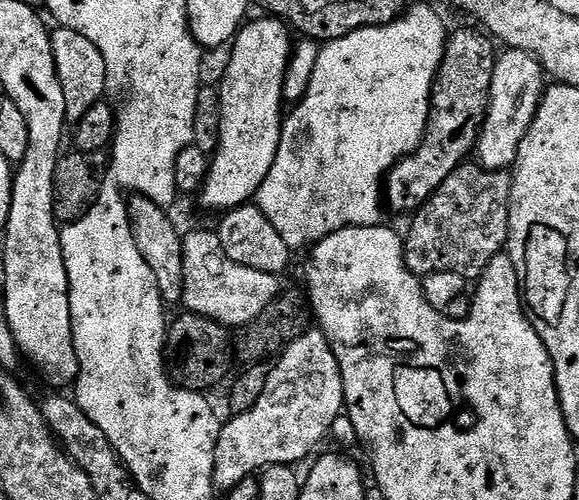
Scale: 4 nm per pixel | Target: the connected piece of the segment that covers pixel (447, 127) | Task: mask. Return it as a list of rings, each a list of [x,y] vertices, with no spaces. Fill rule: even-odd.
[[[465,28],[448,37],[444,62],[433,85],[430,117],[421,145],[412,156],[399,161],[386,177],[385,200],[397,212],[411,214],[422,207],[442,182],[472,155],[487,115],[490,80],[499,57],[497,52],[493,53],[494,41],[475,30]]]

